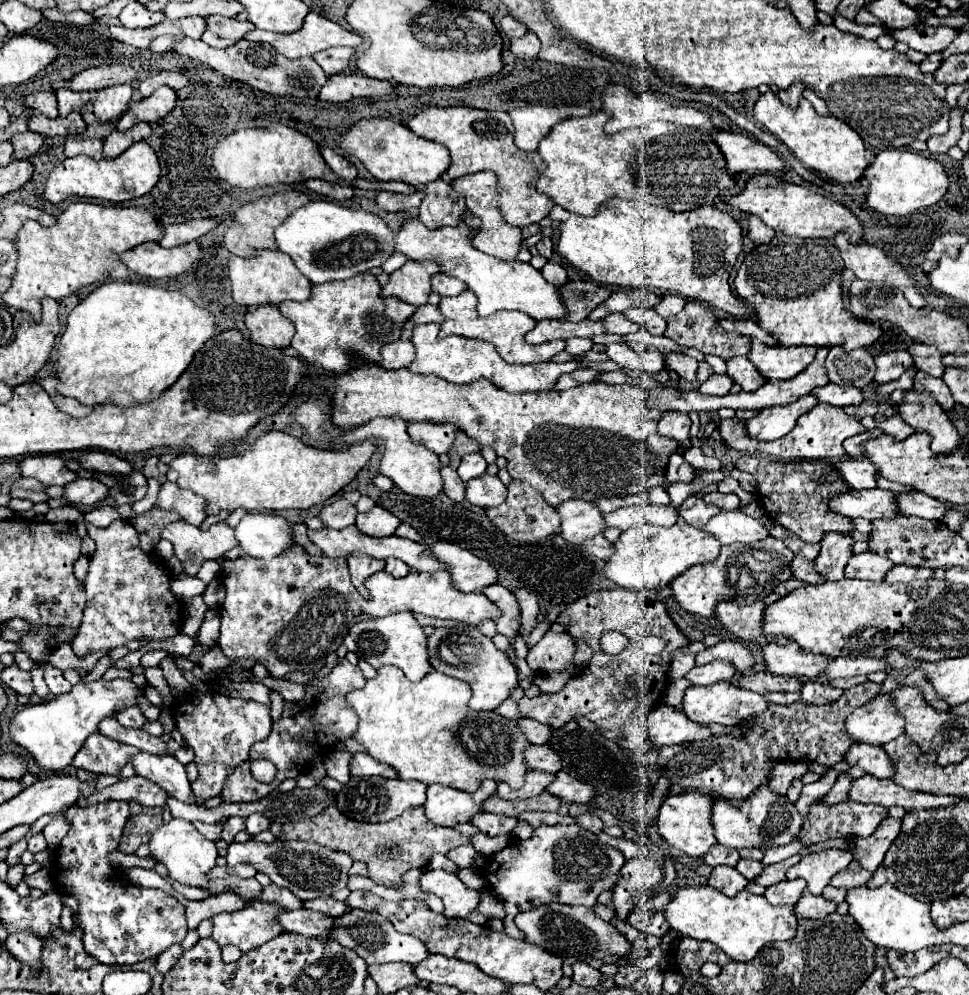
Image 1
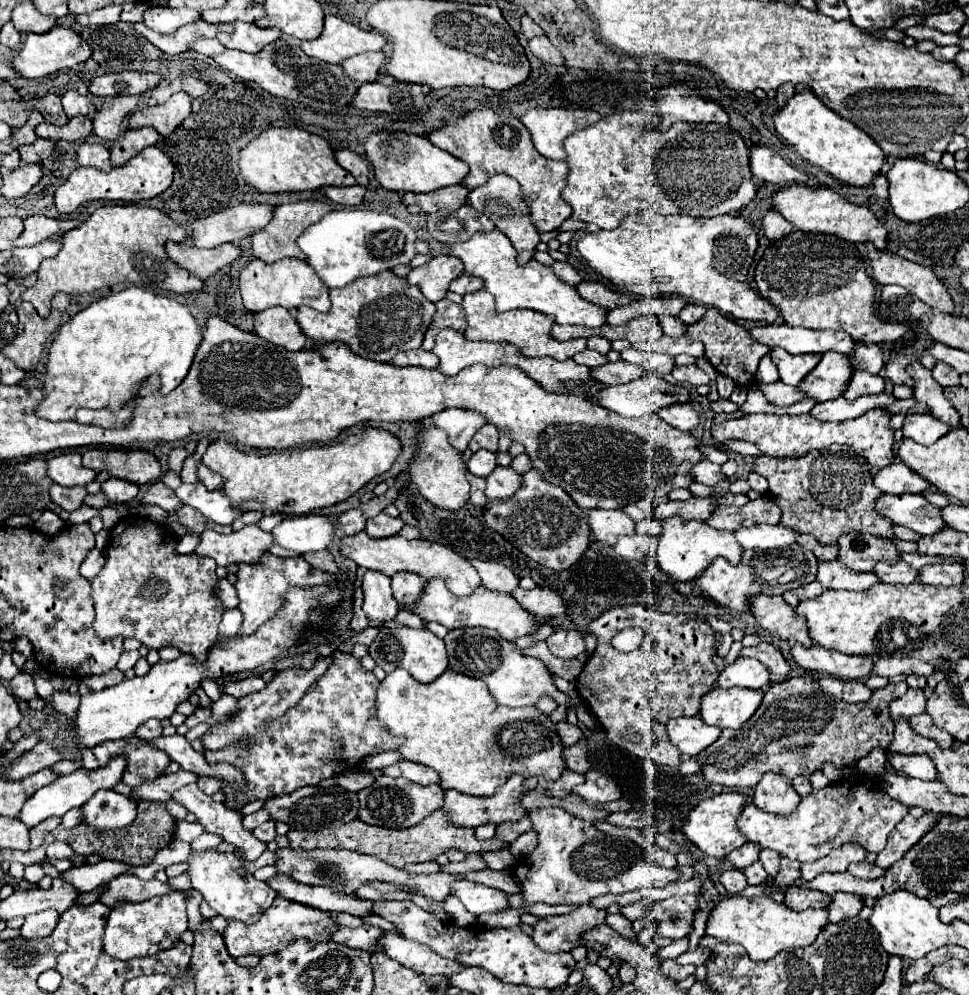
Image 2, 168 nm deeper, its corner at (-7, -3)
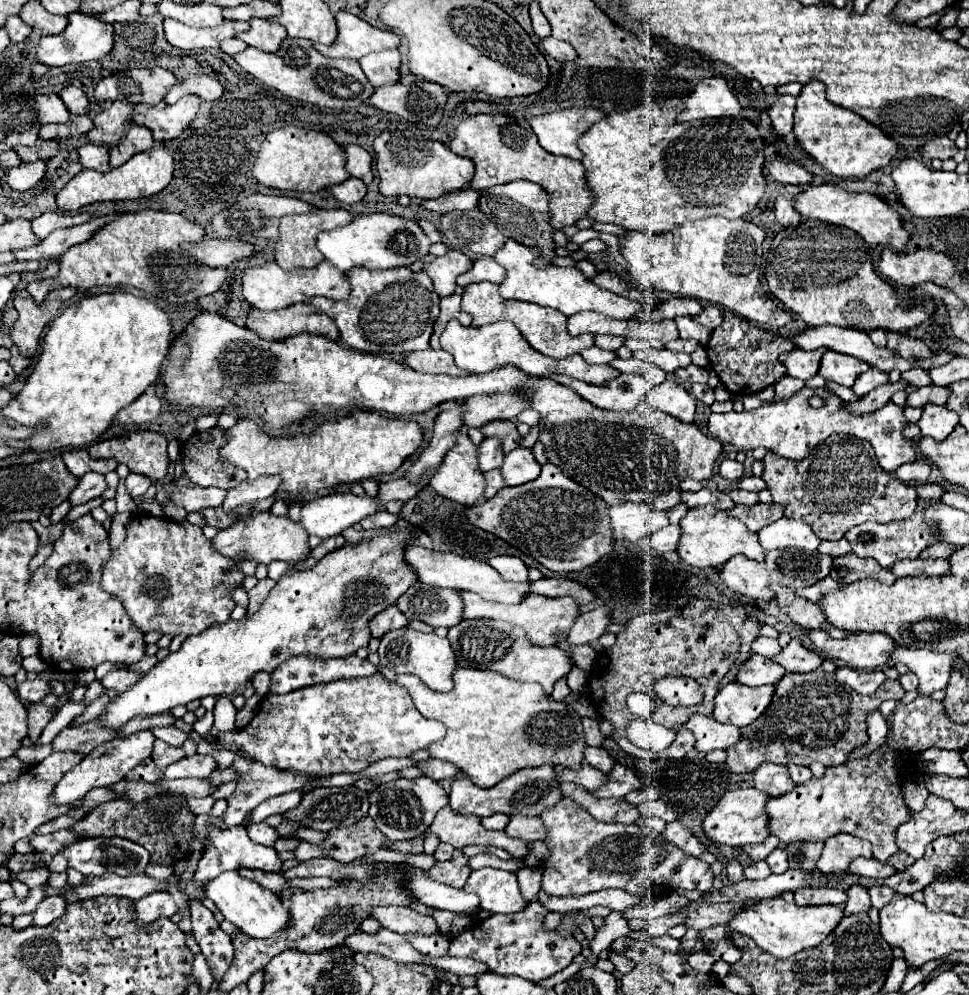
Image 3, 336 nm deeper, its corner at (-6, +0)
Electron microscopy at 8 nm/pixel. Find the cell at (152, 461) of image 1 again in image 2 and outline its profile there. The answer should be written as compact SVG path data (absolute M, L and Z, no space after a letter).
M177 447L177 449L173 449L171 451L171 455L169 455L169 469L171 471L181 471L181 467L183 467L183 461L189 457L189 453L183 449L183 447Z

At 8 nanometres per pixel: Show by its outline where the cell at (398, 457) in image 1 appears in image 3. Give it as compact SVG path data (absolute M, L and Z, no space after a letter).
M458 432L454 448L444 456L440 472L430 478L428 486L452 502L472 506L484 494L484 478L476 462L476 450L468 434Z

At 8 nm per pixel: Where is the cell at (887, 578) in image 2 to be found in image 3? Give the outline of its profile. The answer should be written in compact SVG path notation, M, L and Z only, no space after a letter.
M926 560L924 568L918 576L940 576L948 574L948 562L946 560Z

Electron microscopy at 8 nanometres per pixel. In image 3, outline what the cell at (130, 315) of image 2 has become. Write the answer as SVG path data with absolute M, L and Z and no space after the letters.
M130 292L100 294L94 298L86 298L80 304L68 306L46 332L44 350L22 392L2 410L8 418L16 420L18 424L32 426L40 424L40 420L46 420L48 428L36 432L30 440L12 440L10 444L16 448L46 452L62 446L86 446L94 442L112 424L112 418L118 410L132 404L140 394L144 394L144 390L150 384L158 380L160 364L170 352L170 336L170 316L164 310L160 310L154 302L134 296Z

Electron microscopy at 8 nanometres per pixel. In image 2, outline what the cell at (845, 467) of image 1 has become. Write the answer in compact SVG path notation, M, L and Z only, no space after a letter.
M897 459L895 463L881 469L873 477L873 481L883 493L893 493L893 495L899 495L899 493L925 493L929 489L927 479L923 479L919 473L911 471L905 463L901 463L901 459Z

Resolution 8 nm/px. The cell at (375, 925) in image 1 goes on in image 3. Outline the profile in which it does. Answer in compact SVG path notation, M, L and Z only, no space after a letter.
M424 956L424 964L430 968L442 968L446 972L452 972L456 976L464 976L464 974L482 974L486 972L486 964L476 962L472 958L452 958L452 956L440 956L440 958L432 958L432 956Z

